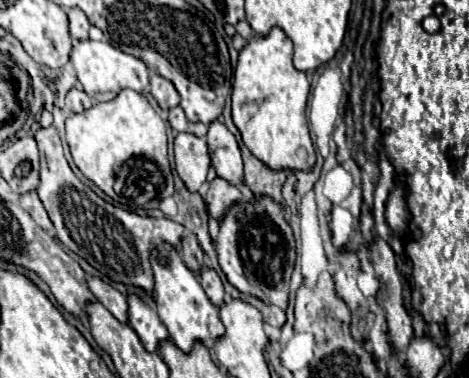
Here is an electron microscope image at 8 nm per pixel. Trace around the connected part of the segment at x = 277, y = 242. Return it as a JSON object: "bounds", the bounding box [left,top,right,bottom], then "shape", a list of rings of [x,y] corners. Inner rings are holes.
{"bounds":[214,195,296,309],"shape":[[[254,195],[250,201],[232,203],[220,219],[220,233],[214,245],[224,275],[238,291],[286,309],[290,275],[296,263],[296,245],[292,227],[284,217],[284,207],[278,201]]]}

